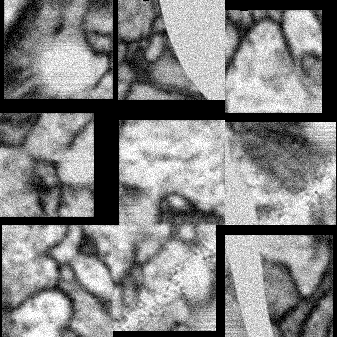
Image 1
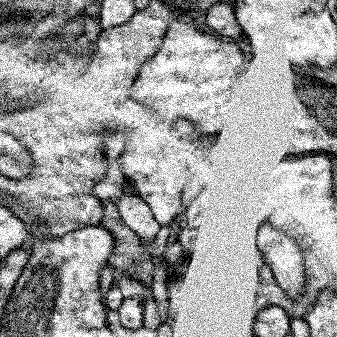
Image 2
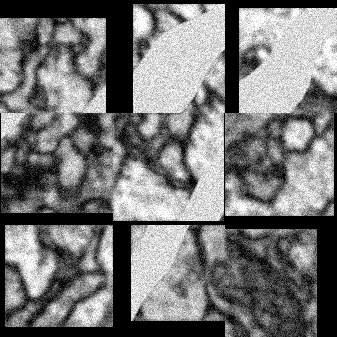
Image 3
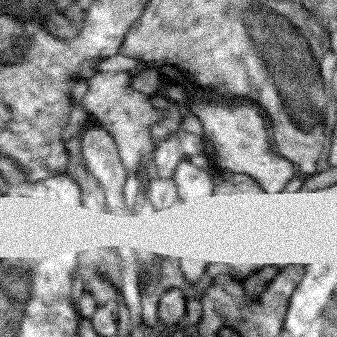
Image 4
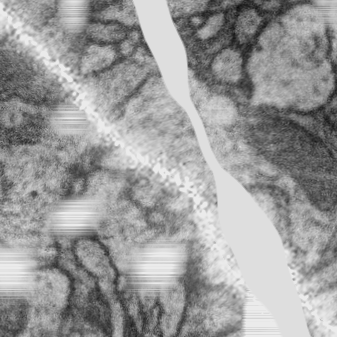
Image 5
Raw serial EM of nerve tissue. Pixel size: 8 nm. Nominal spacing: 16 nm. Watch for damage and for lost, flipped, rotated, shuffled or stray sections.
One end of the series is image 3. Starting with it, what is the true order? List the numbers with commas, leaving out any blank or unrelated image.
3, 1, 2, 4, 5

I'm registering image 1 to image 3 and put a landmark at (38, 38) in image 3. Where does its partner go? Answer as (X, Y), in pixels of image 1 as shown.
(43, 180)

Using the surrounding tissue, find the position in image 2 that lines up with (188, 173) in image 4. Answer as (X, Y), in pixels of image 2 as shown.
(270, 238)

